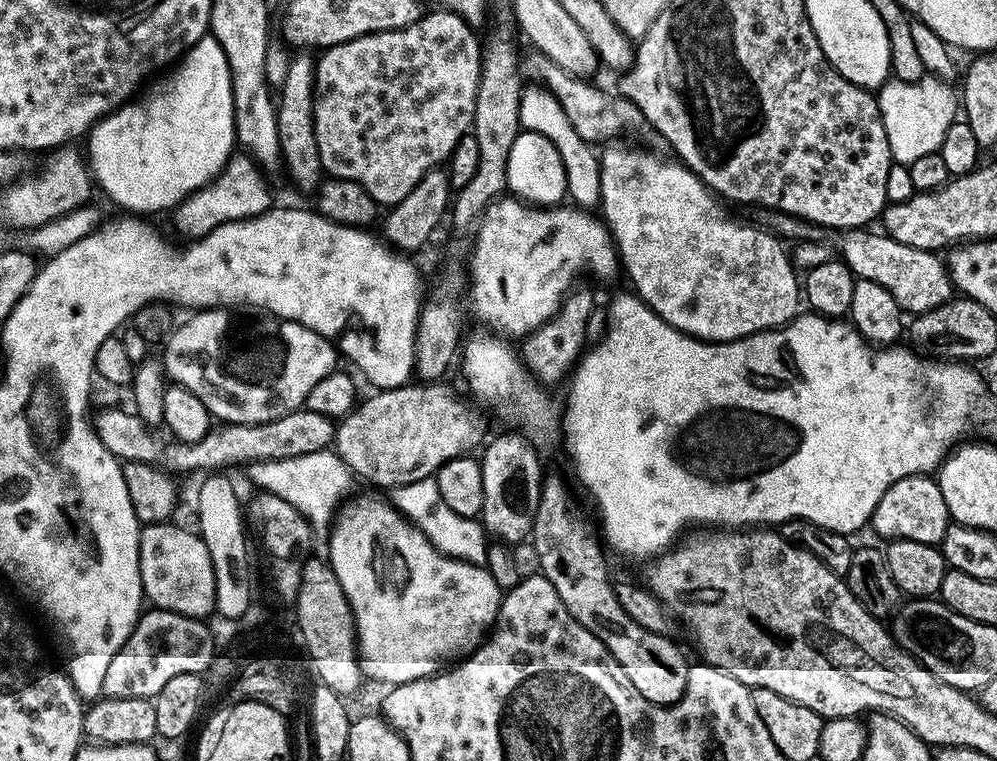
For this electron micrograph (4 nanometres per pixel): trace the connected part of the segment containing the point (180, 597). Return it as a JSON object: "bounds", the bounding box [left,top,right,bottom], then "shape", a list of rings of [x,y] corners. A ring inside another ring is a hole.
{"bounds":[138,522,216,620],"shape":[[[176,522],[143,525],[138,542],[138,566],[142,578],[142,590],[152,608],[177,612],[195,620],[204,620],[216,612],[214,562],[210,562],[210,550],[206,550],[206,542],[201,538],[199,531],[192,529],[191,532],[188,528],[179,528]]]}

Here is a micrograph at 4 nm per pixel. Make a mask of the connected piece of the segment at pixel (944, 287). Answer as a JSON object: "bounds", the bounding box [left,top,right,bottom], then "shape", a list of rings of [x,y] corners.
{"bounds":[754,210,954,314],"shape":[[[760,210],[757,213],[754,217],[755,223],[777,238],[790,240],[788,242],[827,241],[834,246],[853,276],[861,280],[878,282],[878,286],[886,286],[886,290],[894,294],[894,302],[898,302],[898,306],[905,313],[921,314],[932,311],[954,296],[949,269],[941,257],[939,260],[936,252],[902,246],[902,242],[890,238],[887,234],[881,234],[879,231],[878,233],[868,232],[872,230],[867,227],[829,231],[827,228],[820,227],[819,224],[811,224],[808,220],[802,220],[798,216],[791,216],[785,212]]]}

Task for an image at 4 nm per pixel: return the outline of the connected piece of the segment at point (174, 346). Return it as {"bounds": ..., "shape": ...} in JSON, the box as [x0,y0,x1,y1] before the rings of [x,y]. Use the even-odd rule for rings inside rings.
{"bounds":[162,308,337,424],"shape":[[[222,308],[193,311],[185,324],[175,325],[162,348],[165,377],[198,394],[217,421],[261,424],[299,412],[314,386],[337,371],[337,345],[319,336],[315,327],[293,320],[281,323],[271,314],[232,315]]]}

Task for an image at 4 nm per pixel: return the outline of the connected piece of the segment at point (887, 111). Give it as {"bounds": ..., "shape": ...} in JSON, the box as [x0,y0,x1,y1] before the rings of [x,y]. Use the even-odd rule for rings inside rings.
{"bounds":[878,74,958,166],"shape":[[[926,74],[918,82],[902,82],[889,78],[878,89],[880,117],[886,126],[893,161],[905,166],[926,158],[926,154],[939,152],[946,130],[958,119],[958,92],[949,81]]]}

